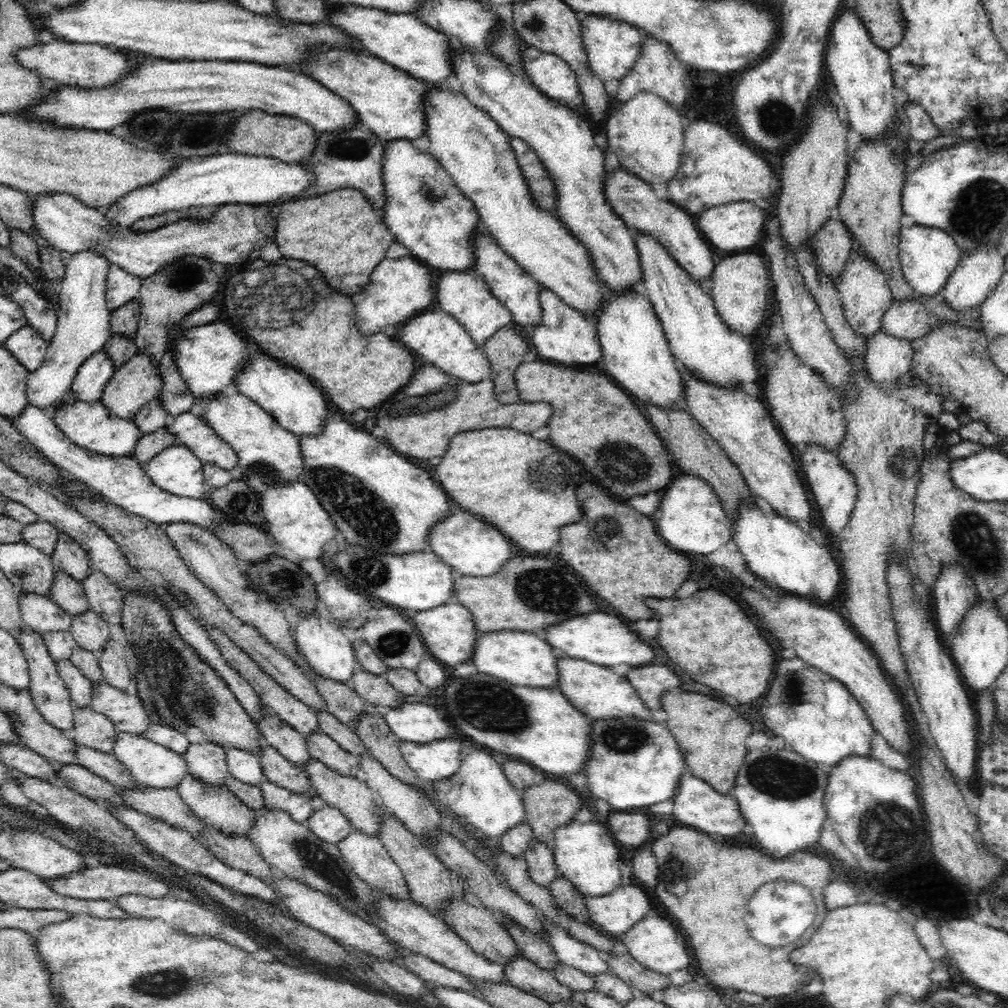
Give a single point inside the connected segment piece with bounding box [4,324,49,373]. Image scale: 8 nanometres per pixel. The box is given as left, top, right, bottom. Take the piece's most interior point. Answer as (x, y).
(26, 344)

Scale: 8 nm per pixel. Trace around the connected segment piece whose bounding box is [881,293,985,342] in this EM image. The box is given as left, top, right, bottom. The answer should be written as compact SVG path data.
M940 294L920 295L912 299L896 299L888 307L883 316L881 330L886 330L892 336L899 336L900 339L908 341L924 338L927 334L934 333L938 326L942 324L958 324L968 329L976 329L977 333L984 333L984 323L982 323L981 307L974 306L968 310L956 311L954 307L946 301Z

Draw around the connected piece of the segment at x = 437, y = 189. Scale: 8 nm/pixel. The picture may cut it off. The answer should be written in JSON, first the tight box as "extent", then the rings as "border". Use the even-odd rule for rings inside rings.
{"extent":[379,139,483,273],"border":[[[392,139],[389,144],[386,144],[386,147],[384,147],[383,150],[383,178],[384,183],[386,183],[389,201],[379,212],[383,216],[383,222],[387,224],[388,229],[392,232],[392,235],[394,235],[395,241],[402,243],[410,251],[410,256],[416,258],[422,264],[430,264],[430,266],[434,266],[434,268],[442,268],[444,272],[460,271],[470,273],[471,271],[474,271],[477,265],[477,259],[476,253],[474,253],[476,252],[476,245],[474,245],[473,239],[478,237],[483,229],[482,224],[480,223],[479,212],[476,211],[474,204],[472,204],[472,200],[468,199],[466,195],[458,190],[451,175],[447,173],[447,170],[438,166],[438,161],[436,161],[434,157],[428,153],[420,152],[420,150],[416,149],[416,146],[412,144],[412,141],[409,141],[408,139]]]}

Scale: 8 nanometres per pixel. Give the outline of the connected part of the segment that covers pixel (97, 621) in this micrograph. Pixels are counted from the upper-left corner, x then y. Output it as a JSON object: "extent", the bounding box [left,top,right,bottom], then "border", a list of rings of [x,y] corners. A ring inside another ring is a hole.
{"extent":[69,610,110,654],"border":[[[86,610],[72,616],[69,631],[75,638],[77,646],[98,654],[110,638],[109,625],[109,622],[100,618],[95,611]]]}

